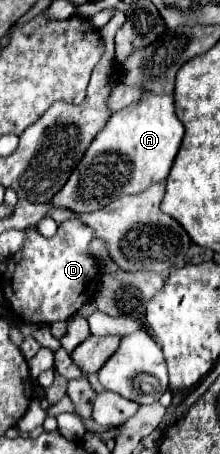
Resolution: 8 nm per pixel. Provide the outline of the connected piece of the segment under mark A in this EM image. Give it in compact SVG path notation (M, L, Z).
M144 92L136 104L130 104L110 116L106 126L84 152L64 188L52 198L50 206L84 214L94 212L124 194L140 194L150 184L166 180L182 136L184 126L174 114L174 98Z

